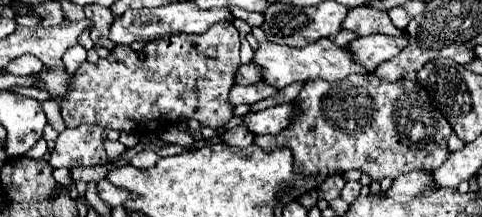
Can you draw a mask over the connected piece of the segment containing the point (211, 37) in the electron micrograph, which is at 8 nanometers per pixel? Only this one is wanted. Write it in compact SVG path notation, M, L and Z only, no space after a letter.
M213 25L209 33L201 35L173 35L165 39L149 41L141 51L133 51L131 47L115 47L109 51L105 59L97 63L81 63L75 73L69 73L65 67L43 67L37 73L37 89L47 91L51 99L63 97L61 117L67 129L75 129L79 125L99 125L101 129L115 131L155 131L161 121L177 123L181 119L197 119L203 127L223 127L233 117L233 105L229 101L229 91L235 85L239 61L239 31L233 25Z

